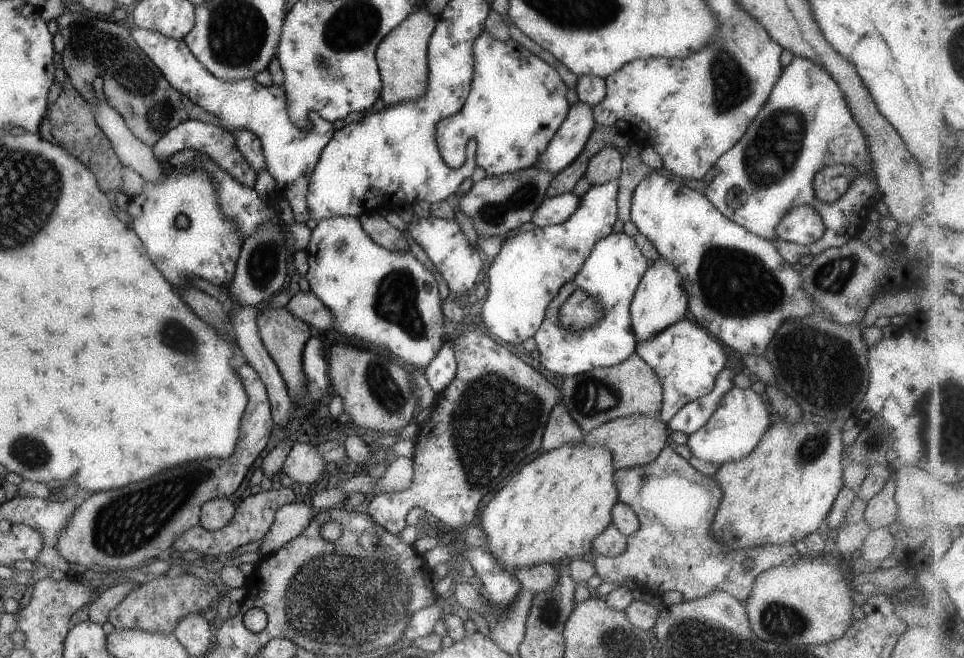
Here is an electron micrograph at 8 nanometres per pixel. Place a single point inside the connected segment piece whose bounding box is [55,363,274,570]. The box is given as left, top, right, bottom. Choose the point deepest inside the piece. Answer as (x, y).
(128, 527)

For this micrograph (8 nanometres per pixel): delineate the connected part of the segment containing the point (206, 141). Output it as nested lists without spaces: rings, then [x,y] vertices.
[[[196,119],[181,122],[177,127],[170,129],[158,143],[151,148],[160,162],[168,162],[169,158],[184,149],[196,149],[210,157],[219,167],[230,173],[241,185],[254,188],[257,181],[257,172],[252,170],[244,155],[235,145],[232,132],[216,125],[206,124]]]

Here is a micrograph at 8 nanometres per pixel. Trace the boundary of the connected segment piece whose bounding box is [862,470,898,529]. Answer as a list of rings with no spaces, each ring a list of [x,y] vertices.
[[[891,472],[891,478],[883,486],[877,495],[867,502],[867,510],[862,520],[866,521],[872,529],[888,527],[897,522],[897,504],[895,501],[895,472]]]

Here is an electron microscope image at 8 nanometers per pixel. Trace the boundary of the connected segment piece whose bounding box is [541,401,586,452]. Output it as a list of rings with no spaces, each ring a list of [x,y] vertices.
[[[562,401],[552,409],[545,430],[541,443],[542,450],[546,452],[564,445],[577,445],[585,442],[586,433],[574,417],[570,416],[569,408],[566,408]]]

